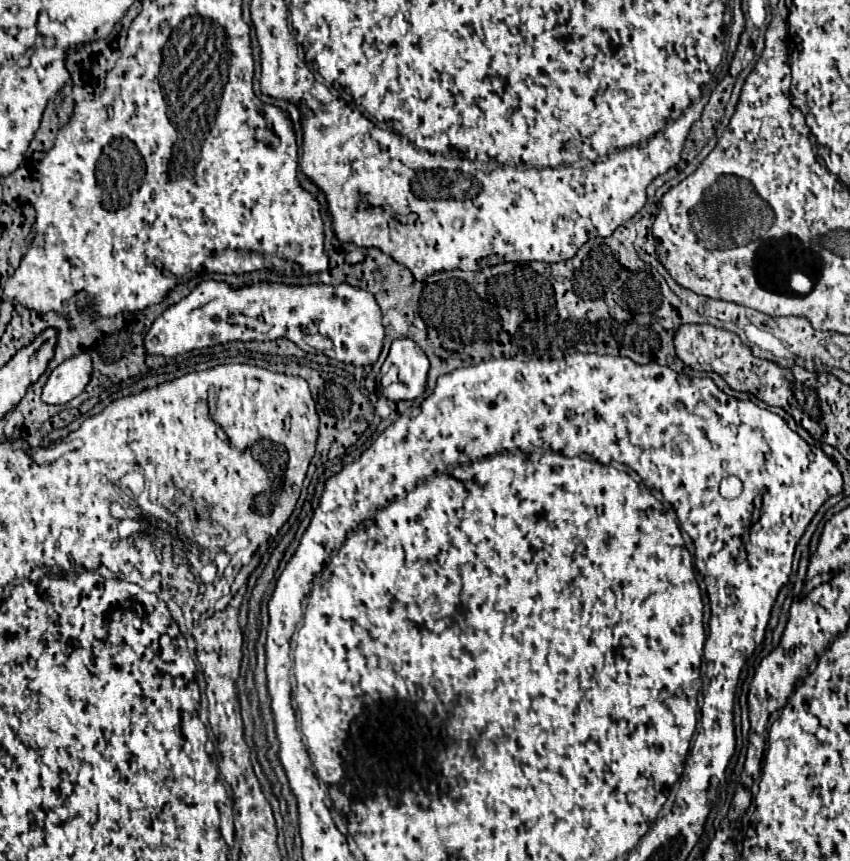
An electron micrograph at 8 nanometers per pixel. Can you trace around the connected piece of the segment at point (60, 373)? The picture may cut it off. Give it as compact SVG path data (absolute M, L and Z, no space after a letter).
M82 352L56 366L42 390L42 400L48 404L66 404L88 386L92 378L92 358Z

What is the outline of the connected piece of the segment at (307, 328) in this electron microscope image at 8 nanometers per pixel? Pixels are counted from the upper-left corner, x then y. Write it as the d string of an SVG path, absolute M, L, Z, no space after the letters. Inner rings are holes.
M204 280L200 282L186 298L178 304L170 306L162 316L156 318L150 332L144 338L144 346L148 354L162 354L162 356L176 356L194 348L208 348L232 340L278 340L282 338L282 324L284 324L284 338L292 340L296 346L316 352L308 344L304 344L306 334L320 334L328 336L334 342L334 348L326 352L326 356L348 362L354 366L370 366L378 360L382 352L384 340L384 324L380 306L368 290L338 284L306 284L306 286L290 286L284 282L254 282L242 288L234 288L226 282ZM244 314L264 324L264 330L252 330L240 324L232 324L230 318Z

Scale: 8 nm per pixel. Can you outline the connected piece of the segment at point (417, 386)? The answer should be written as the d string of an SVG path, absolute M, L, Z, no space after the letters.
M412 338L394 340L388 360L398 368L398 384L384 388L390 400L412 400L426 390L426 376L430 370L428 356Z

